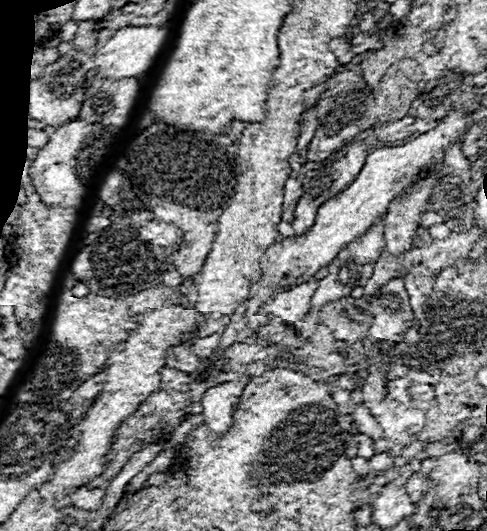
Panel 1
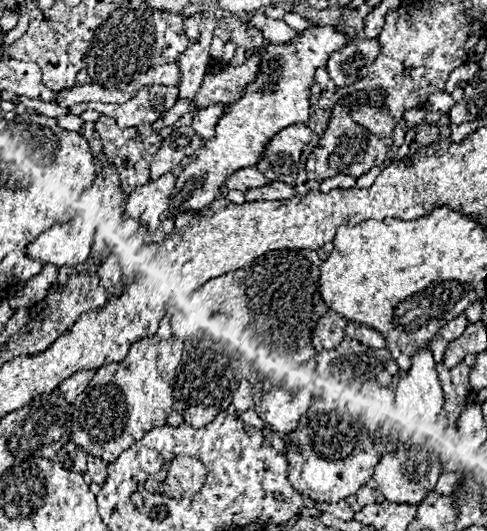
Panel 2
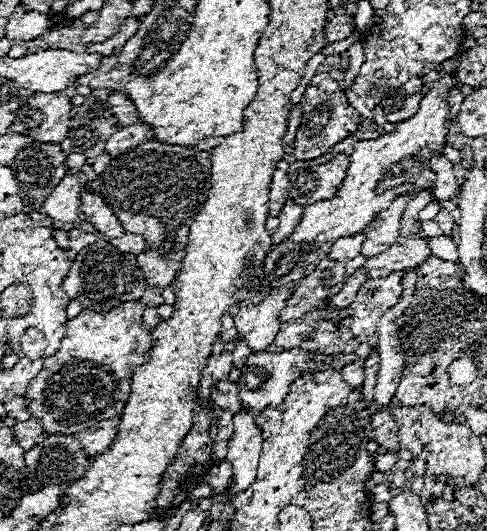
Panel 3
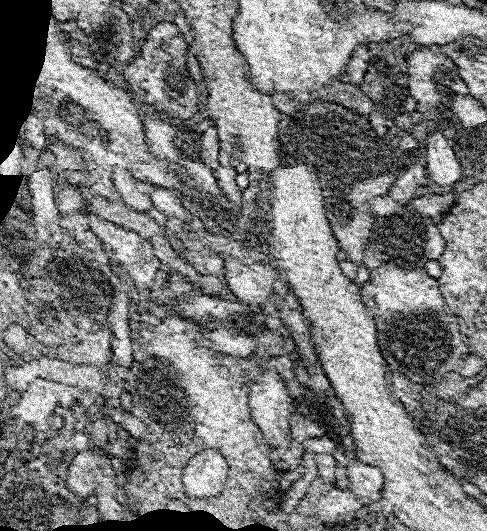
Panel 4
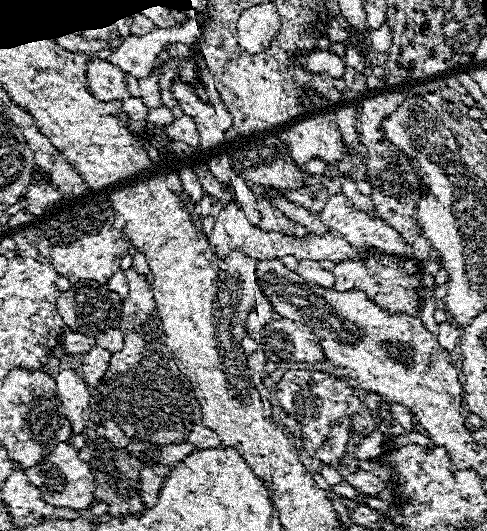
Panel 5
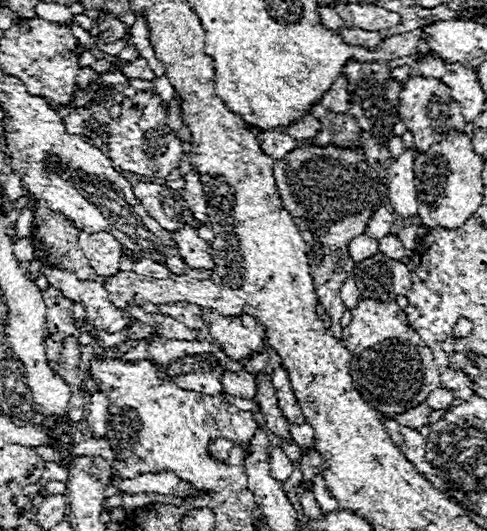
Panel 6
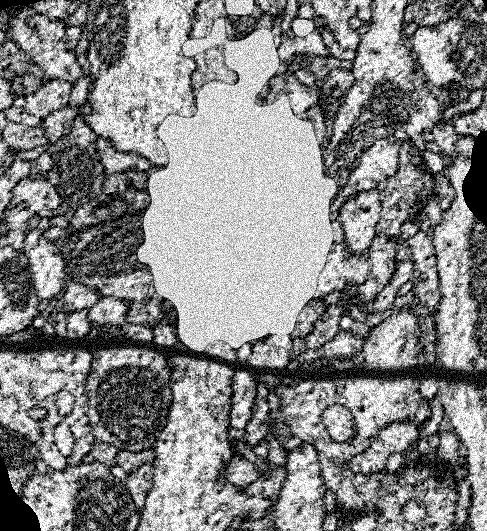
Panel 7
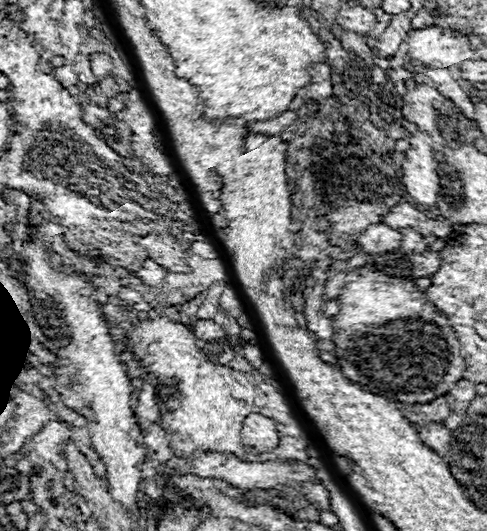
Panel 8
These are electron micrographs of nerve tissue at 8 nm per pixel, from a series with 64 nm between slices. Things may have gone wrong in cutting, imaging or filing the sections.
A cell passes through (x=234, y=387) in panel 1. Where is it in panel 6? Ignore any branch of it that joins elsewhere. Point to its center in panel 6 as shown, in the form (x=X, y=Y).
(x=274, y=506)

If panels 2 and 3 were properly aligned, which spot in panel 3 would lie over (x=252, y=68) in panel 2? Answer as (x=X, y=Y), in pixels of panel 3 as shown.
(x=404, y=193)

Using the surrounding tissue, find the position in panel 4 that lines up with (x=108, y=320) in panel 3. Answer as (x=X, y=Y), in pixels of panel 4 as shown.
(x=399, y=278)

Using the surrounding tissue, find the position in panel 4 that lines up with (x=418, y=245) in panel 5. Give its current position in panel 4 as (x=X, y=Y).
(x=74, y=213)

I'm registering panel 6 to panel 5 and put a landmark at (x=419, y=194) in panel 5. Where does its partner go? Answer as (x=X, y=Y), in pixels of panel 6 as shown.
(x=34, y=329)

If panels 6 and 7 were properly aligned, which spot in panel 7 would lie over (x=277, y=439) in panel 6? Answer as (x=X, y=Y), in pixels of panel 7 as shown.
(x=270, y=429)

